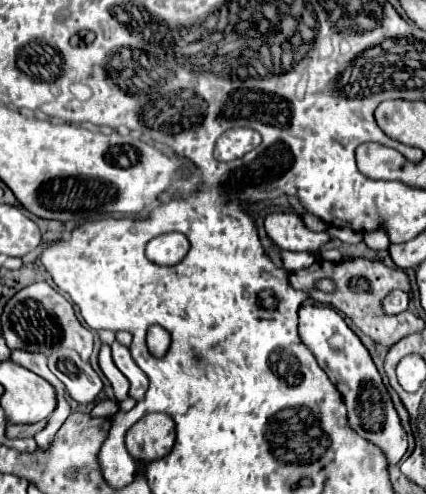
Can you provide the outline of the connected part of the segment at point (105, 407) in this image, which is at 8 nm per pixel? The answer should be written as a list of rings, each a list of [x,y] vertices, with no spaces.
[[[99,400],[99,402],[95,402],[95,406],[91,408],[89,414],[109,418],[109,416],[113,416],[117,410],[119,410],[119,406],[115,404],[115,400]]]

